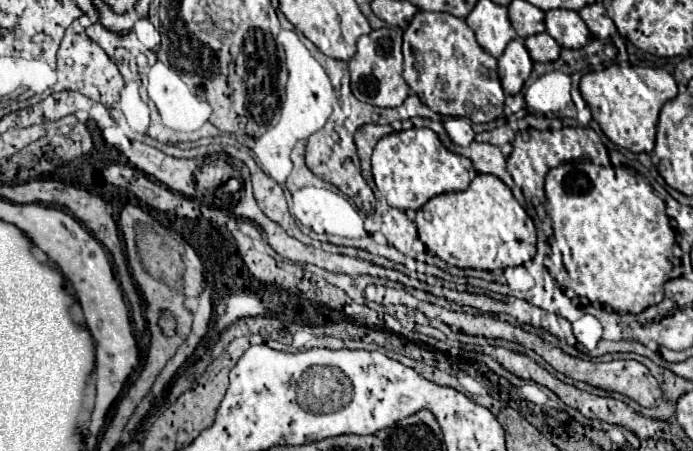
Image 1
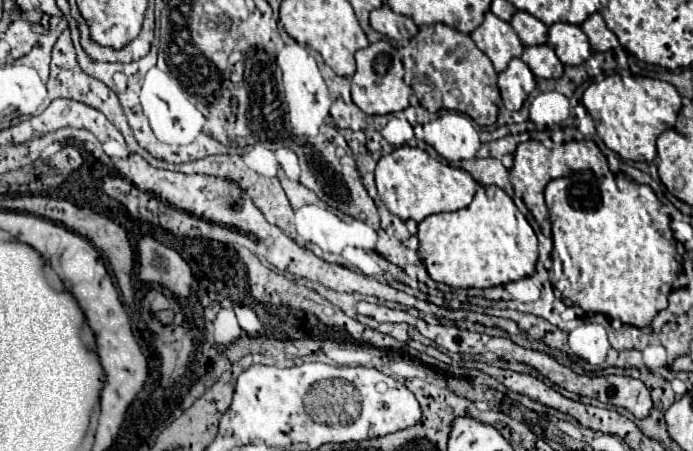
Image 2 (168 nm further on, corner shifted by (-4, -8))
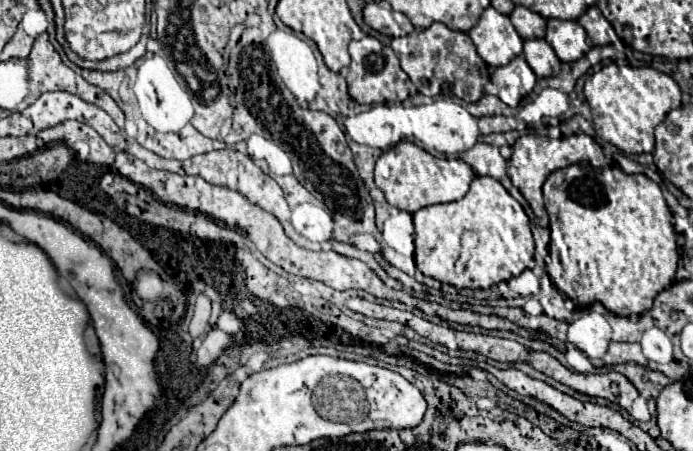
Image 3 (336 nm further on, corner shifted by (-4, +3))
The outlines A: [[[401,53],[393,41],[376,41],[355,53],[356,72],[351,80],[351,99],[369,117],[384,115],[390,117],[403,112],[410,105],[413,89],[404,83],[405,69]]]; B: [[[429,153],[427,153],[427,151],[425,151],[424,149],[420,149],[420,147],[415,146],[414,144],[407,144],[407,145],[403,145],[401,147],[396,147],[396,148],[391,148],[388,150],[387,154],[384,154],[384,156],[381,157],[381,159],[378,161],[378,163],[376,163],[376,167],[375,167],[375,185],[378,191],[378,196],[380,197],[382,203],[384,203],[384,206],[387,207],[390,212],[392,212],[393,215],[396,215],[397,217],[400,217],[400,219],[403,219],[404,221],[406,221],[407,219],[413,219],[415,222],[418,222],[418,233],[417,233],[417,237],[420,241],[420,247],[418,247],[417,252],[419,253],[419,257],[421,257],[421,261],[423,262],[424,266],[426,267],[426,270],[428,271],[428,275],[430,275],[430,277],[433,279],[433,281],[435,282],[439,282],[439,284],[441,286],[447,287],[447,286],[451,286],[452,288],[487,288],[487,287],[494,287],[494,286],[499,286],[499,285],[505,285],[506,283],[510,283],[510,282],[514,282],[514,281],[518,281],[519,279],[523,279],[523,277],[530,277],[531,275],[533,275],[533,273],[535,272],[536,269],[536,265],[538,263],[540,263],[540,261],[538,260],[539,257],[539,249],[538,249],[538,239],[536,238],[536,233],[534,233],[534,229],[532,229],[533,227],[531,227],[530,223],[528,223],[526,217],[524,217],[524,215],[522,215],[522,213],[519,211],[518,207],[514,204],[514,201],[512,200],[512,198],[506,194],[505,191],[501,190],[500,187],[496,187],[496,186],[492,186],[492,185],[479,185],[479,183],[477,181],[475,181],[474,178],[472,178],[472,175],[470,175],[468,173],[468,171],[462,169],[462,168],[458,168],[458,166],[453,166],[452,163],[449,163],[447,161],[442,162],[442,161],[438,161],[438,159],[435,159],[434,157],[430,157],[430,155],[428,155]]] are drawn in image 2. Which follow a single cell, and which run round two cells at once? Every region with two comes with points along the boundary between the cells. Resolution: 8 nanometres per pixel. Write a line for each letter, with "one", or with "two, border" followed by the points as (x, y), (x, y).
A: one
B: two, border (479, 185), (466, 206), (451, 211), (434, 212), (418, 222)

